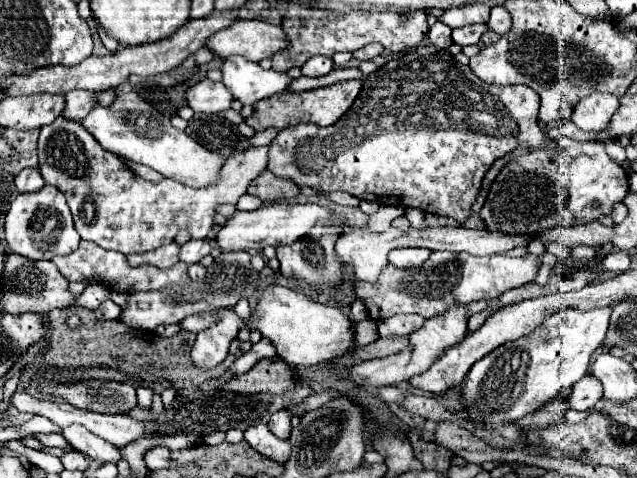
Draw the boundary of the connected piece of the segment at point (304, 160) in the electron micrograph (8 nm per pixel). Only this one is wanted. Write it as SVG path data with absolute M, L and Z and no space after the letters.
M425 45L367 75L359 97L331 127L299 123L283 129L269 147L269 171L295 181L299 187L339 189L357 199L415 207L463 223L479 195L485 173L497 159L517 147L553 149L557 145L537 125L537 111L539 97L527 85L485 83L467 65L457 63L447 49Z

